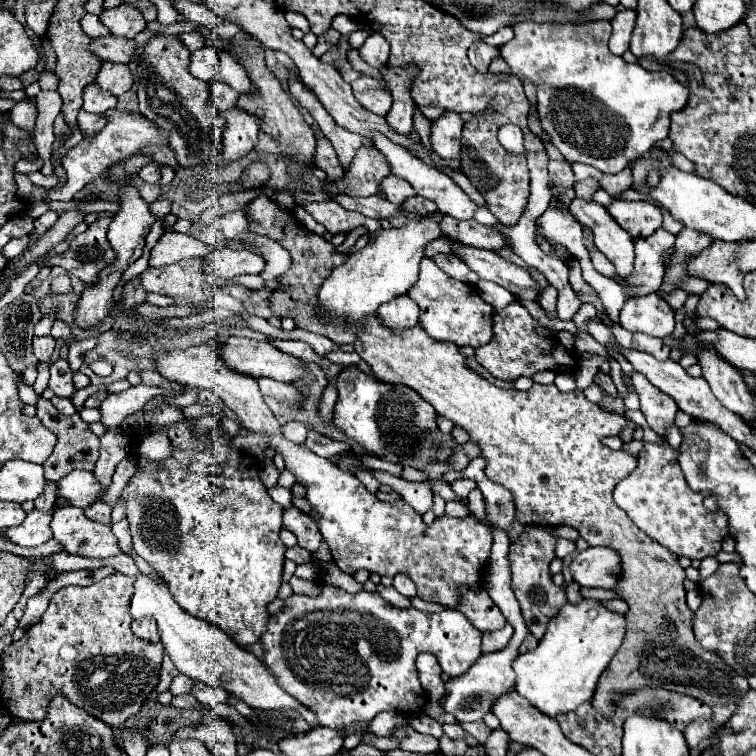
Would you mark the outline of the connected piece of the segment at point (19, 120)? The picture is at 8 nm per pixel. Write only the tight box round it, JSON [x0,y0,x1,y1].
[11,102,37,128]

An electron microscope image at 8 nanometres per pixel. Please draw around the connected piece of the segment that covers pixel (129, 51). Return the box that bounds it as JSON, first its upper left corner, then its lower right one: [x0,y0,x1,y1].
[89,36,137,64]

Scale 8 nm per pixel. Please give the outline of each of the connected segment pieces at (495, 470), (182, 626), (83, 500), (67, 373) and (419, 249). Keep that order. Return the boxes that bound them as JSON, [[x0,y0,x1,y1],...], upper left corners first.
[[353,316,749,714],[131,574,317,726],[55,470,105,508],[49,360,75,398],[319,216,441,320]]

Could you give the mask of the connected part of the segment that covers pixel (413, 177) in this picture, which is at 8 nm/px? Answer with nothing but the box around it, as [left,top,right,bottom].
[373,134,477,220]

